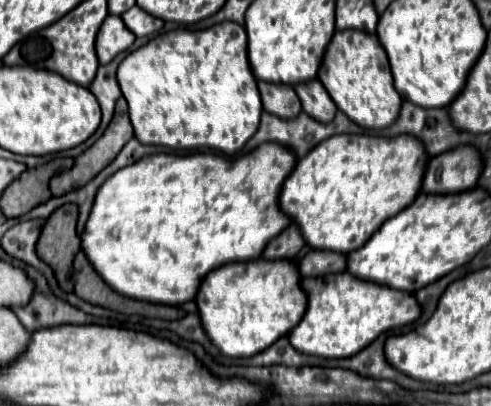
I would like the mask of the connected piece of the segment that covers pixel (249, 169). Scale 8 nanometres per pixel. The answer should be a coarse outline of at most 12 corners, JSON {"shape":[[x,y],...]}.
{"shape":[[279,144],[158,153],[97,190],[81,250],[179,306],[289,220]]}

